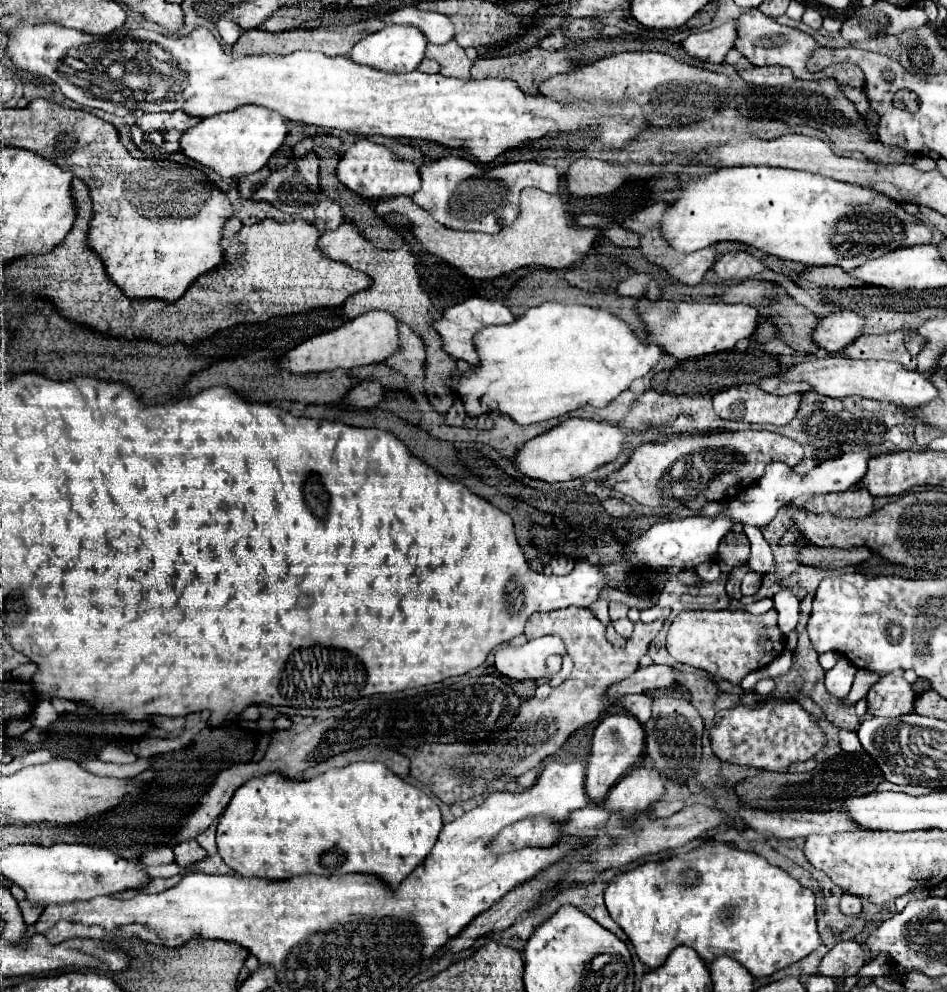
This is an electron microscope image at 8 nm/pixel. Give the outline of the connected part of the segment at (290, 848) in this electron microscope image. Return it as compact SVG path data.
M353 762L345 768L335 768L335 770L327 770L311 780L293 780L287 778L283 774L265 774L259 778L253 778L249 782L245 782L241 788L237 788L237 792L233 794L231 802L227 804L225 812L219 816L219 826L217 826L217 852L221 854L221 858L225 860L227 866L231 866L237 874L241 876L257 876L257 878L269 878L269 880L281 880L281 878L289 878L289 876L297 876L297 874L321 874L321 876L341 876L341 874L349 874L349 872L369 872L369 874L379 874L381 880L385 880L389 884L389 888L397 888L401 884L401 880L411 874L425 858L427 854L433 850L437 836L443 828L441 822L441 812L439 806L417 786L401 780L397 774L393 774L383 762Z

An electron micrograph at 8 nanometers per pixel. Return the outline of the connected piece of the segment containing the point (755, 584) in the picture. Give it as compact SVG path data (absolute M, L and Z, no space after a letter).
M751 572L745 580L743 580L743 584L741 584L741 592L745 594L745 596L753 596L753 594L757 594L759 592L759 588L761 588L761 574L757 574L757 572Z

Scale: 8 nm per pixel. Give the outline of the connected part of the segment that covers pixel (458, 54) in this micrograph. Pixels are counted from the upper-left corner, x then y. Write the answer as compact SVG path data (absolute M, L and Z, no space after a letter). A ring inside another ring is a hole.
M455 40L447 42L443 46L429 44L425 56L437 60L441 66L441 74L445 74L445 76L455 76L455 78L463 78L463 80L471 78L471 74L469 74L471 60L467 58L465 50Z

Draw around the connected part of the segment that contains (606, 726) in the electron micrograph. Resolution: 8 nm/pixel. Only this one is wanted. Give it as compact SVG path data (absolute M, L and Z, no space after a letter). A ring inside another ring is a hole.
M607 714L601 724L595 728L595 736L593 736L593 752L587 764L587 778L585 778L585 788L587 794L593 800L601 800L613 786L613 782L617 782L627 768L631 768L641 752L643 752L643 744L645 744L645 734L643 734L643 726L629 714Z

